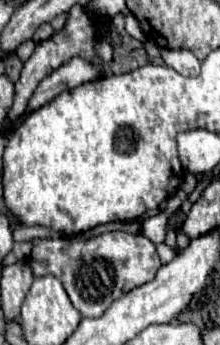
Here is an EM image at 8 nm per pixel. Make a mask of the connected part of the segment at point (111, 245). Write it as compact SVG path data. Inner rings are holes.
M113 230L75 242L35 238L29 264L35 276L51 274L61 280L71 304L83 318L99 318L111 306L111 302L121 298L125 292L153 280L161 260L155 252L155 244L143 234Z

